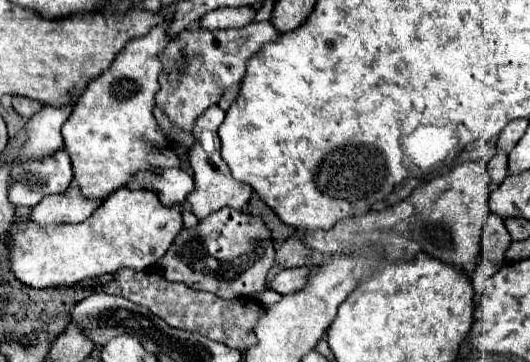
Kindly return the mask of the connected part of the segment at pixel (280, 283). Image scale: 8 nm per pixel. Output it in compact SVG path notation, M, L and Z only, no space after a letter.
M301 266L301 268L287 268L287 270L281 270L275 280L269 284L271 290L279 292L279 294L295 294L299 292L305 284L307 284L307 278L313 270L317 270L319 266Z

